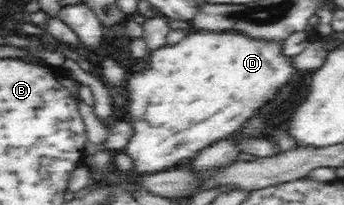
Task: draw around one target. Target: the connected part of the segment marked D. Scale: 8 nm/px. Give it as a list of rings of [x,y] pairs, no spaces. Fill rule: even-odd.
[[[219,29],[219,30],[192,30],[189,35],[183,38],[183,41],[175,47],[167,47],[167,49],[157,49],[153,51],[153,57],[151,57],[151,67],[149,71],[141,71],[141,73],[133,73],[129,79],[127,79],[127,91],[128,97],[131,97],[131,103],[128,103],[126,109],[126,115],[129,117],[130,124],[134,127],[133,135],[124,147],[124,153],[132,159],[134,163],[134,171],[141,174],[152,174],[163,170],[176,167],[181,160],[191,159],[193,156],[197,156],[199,152],[203,151],[208,145],[214,144],[216,141],[222,140],[227,136],[234,135],[235,132],[241,132],[245,125],[249,124],[255,116],[261,112],[265,112],[265,109],[277,100],[282,95],[282,89],[290,85],[293,79],[302,76],[297,66],[295,66],[295,59],[293,57],[287,57],[283,55],[283,41],[285,39],[280,38],[279,41],[275,41],[274,38],[259,38],[249,37],[242,30],[237,29]]]

